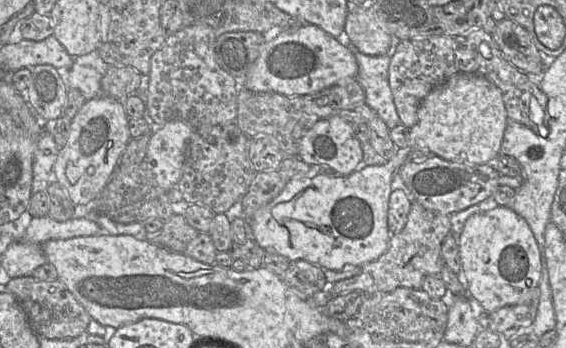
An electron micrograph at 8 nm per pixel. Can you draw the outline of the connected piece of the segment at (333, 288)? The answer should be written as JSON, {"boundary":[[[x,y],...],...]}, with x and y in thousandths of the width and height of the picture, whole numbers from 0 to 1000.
{"boundary":[[[730,575],[714,655],[705,670],[691,672],[684,721],[663,750],[641,759],[634,790],[581,816],[581,836],[590,853],[624,836],[659,848],[691,839],[705,825],[744,830],[753,793],[776,793],[781,767],[788,764],[779,736],[779,707],[792,672],[797,672],[793,618],[756,603]]]}

